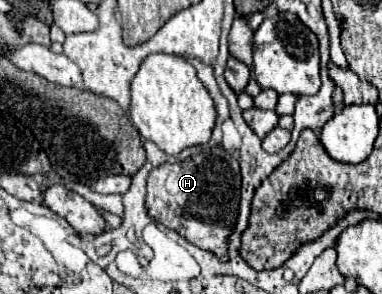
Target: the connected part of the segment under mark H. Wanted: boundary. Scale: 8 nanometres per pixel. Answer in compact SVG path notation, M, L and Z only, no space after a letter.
M221 146L209 154L197 154L185 162L163 164L151 170L147 178L147 208L155 222L179 232L191 244L227 258L227 236L233 230L239 204L239 162Z

